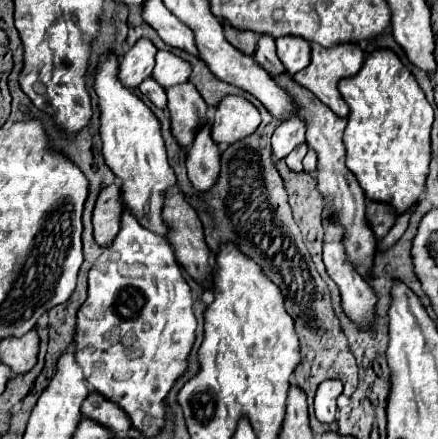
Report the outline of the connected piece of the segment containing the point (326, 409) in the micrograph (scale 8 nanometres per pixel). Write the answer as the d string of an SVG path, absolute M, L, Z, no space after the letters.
M323 381L315 393L315 417L321 423L333 423L337 413L337 397L343 393L341 381Z

